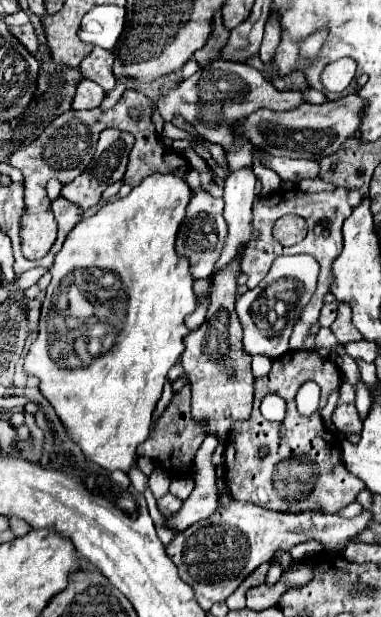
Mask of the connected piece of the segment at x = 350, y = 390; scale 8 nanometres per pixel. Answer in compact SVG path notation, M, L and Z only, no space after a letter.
M343 381L340 387L340 399L338 404L347 404L354 402L355 400L355 389L354 386L347 381Z

